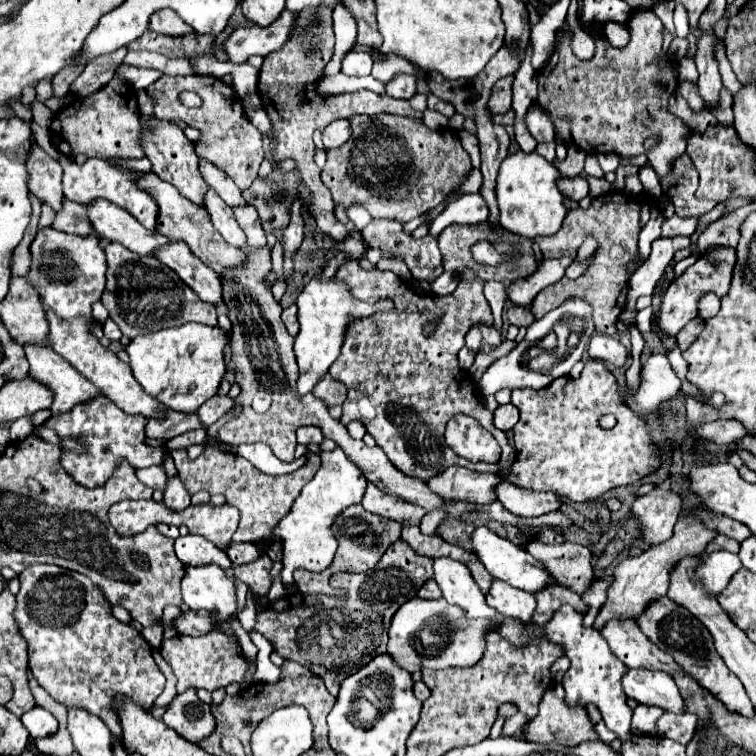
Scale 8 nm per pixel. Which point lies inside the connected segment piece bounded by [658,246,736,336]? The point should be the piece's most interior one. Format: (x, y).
(712, 272)

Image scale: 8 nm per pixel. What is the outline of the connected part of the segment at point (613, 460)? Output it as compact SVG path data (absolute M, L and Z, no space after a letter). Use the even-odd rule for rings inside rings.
M588 360L580 378L556 378L548 388L542 390L514 390L512 404L520 410L520 420L514 426L514 444L516 444L516 462L512 468L506 468L508 480L522 488L530 488L536 492L556 492L560 496L570 498L572 502L588 502L612 488L628 486L654 468L658 468L658 450L654 448L644 420L636 416L626 404L618 400L616 380L612 374L606 374L606 366L600 360ZM604 414L616 416L616 426L612 430L604 430L598 420Z

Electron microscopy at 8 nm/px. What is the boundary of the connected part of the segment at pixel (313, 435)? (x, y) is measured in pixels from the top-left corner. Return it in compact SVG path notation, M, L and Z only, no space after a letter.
M302 426L302 428L298 428L296 436L298 436L300 444L320 444L324 440L322 430L318 426Z

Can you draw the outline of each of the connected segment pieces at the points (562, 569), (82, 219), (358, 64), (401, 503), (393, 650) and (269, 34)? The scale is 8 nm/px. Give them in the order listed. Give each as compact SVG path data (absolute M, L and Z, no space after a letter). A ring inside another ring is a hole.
M532 540L526 544L526 552L530 552L560 586L570 588L572 592L582 594L588 584L594 580L592 570L592 552L586 546L564 542L558 546L542 544L540 540Z
M62 198L62 208L56 212L52 228L68 232L68 234L82 234L82 236L94 234L86 218L86 210L78 202L72 202L68 198Z
M350 50L342 60L342 74L346 76L366 76L372 70L372 58L364 50Z
M368 484L362 506L370 512L376 512L380 516L396 520L405 526L418 526L426 514L426 510L416 508L416 506L408 504L408 501L402 500L402 498L380 494L380 490L374 484Z
M412 598L412 600L408 600L406 604L402 604L402 608L398 608L398 612L392 616L392 622L390 622L390 630L388 630L388 652L394 656L394 660L404 668L404 670L408 670L408 672L416 672L416 670L424 670L424 668L448 668L448 666L472 666L472 664L476 664L480 658L482 658L482 652L484 652L484 632L488 632L490 630L490 622L488 620L466 620L466 616L464 611L459 606L454 606L450 604L446 604L446 600L422 600L422 598ZM434 624L434 630L438 630L438 632L422 632L426 626L432 626ZM418 648L426 648L426 650L432 650L432 648L438 648L434 654L426 654L424 650L418 650Z
M284 10L282 16L266 28L252 24L234 30L226 42L226 52L230 62L240 64L254 54L268 56L270 52L284 48L284 44L292 38L294 24L296 24L296 12Z

